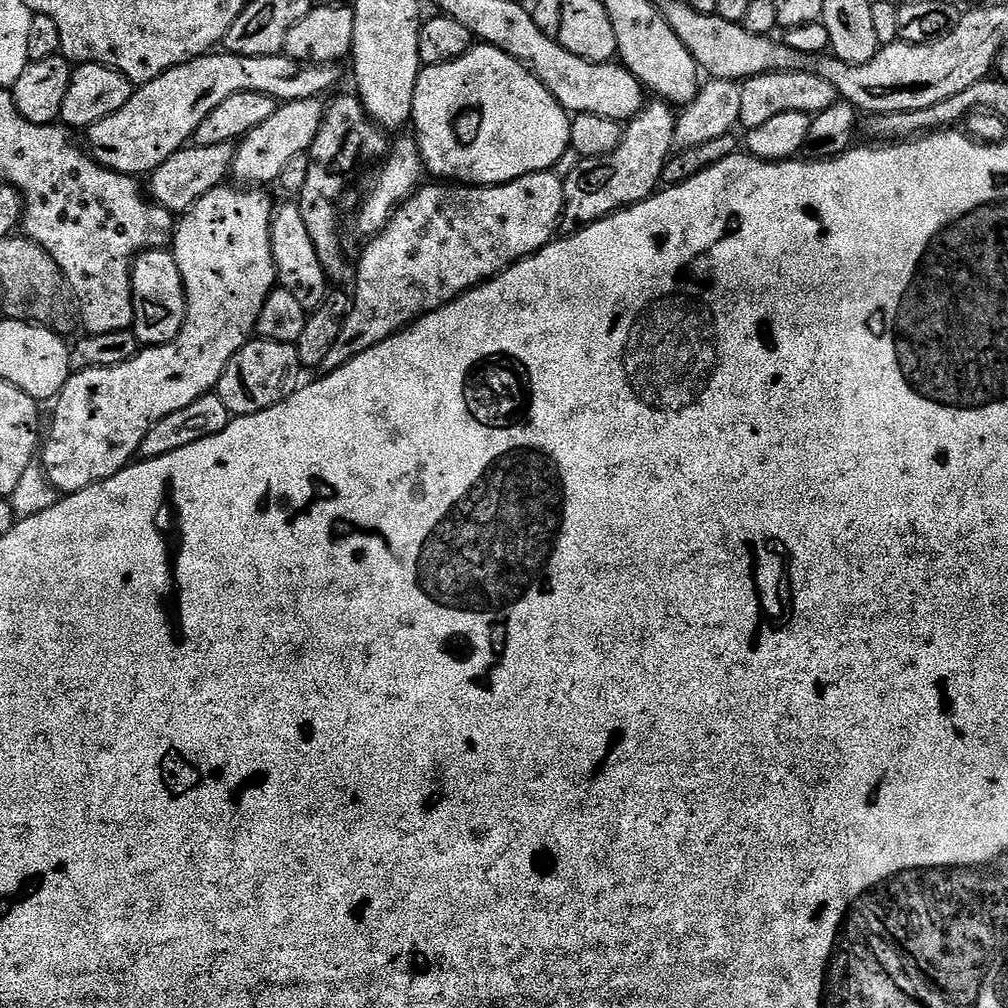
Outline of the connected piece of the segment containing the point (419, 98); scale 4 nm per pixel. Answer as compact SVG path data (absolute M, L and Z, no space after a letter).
M477 43L465 56L457 60L451 60L445 64L429 64L421 67L420 77L414 86L414 106L412 107L411 127L416 127L415 142L420 148L420 158L426 169L427 175L440 182L455 182L460 186L491 186L493 184L508 184L511 180L517 180L523 176L529 176L535 172L546 172L555 169L558 158L570 146L570 130L572 121L569 113L559 104L542 86L542 82L523 64L518 63L510 54L498 50L493 44Z

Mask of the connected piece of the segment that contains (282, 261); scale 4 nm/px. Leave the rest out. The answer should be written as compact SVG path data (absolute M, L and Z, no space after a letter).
M288 202L272 213L272 253L276 262L276 274L279 287L290 293L305 312L311 314L323 306L330 295L330 281L318 262L318 250L314 250L314 241L306 230L306 221L302 218L299 203Z

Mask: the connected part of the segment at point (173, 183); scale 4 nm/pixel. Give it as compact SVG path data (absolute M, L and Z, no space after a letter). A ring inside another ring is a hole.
M235 143L219 144L218 146L185 146L174 153L162 166L151 173L147 191L155 203L161 204L167 212L183 214L191 210L206 194L210 194L216 188L229 179L232 171L232 163L236 157L237 145Z

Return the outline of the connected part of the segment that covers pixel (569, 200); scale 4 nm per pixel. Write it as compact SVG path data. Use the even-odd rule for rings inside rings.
M648 102L634 119L627 121L624 129L624 137L618 146L610 154L602 158L581 159L580 165L566 177L564 181L564 214L563 227L568 230L579 230L598 222L602 218L619 212L622 208L628 208L643 200L648 200L661 187L662 170L666 166L669 156L674 151L674 126L677 113L669 105L663 102Z

